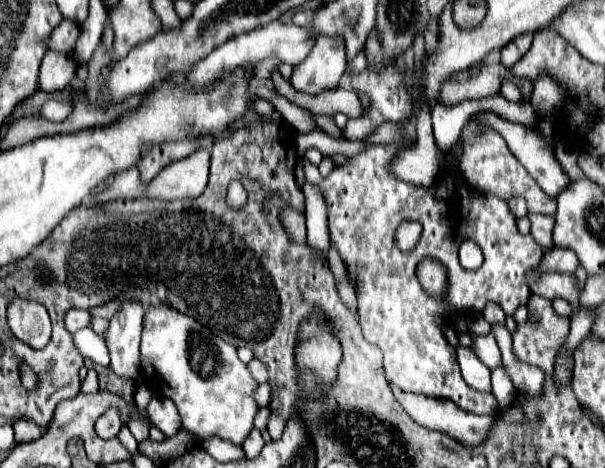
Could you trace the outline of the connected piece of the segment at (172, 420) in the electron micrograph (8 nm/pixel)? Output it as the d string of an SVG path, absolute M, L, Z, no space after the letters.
M155 394L147 406L147 414L151 418L151 424L157 426L167 438L175 436L181 428L179 412L175 410L175 404L169 398Z

